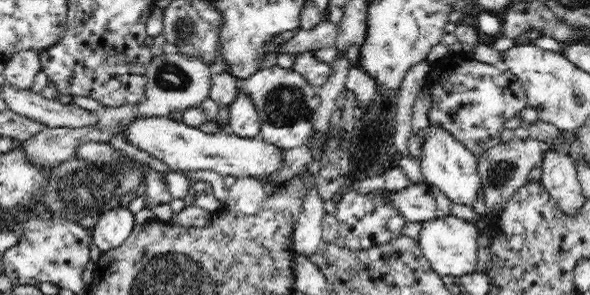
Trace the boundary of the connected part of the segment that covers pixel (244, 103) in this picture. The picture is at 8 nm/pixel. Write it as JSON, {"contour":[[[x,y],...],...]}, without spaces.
{"contour":[[[238,91],[229,104],[227,123],[232,132],[244,138],[257,138],[260,130],[259,113],[246,91]]]}

